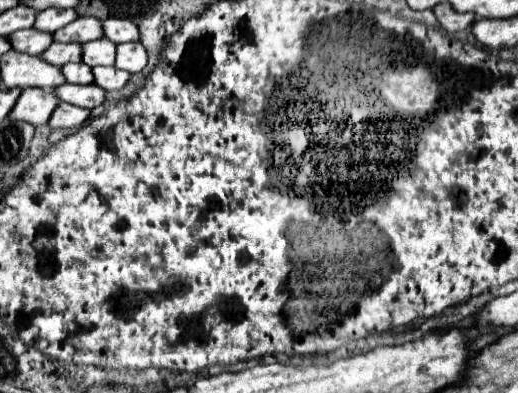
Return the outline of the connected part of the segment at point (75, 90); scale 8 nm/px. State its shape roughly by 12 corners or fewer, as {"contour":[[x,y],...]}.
{"contour":[[61,84],[53,94],[73,106],[93,110],[105,90],[95,84]]}

